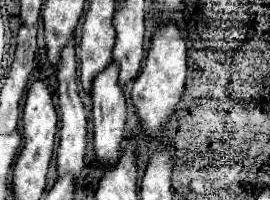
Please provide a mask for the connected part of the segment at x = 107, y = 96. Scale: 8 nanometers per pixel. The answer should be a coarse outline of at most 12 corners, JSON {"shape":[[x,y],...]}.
{"shape":[[116,62],[92,80],[96,160],[120,156],[126,100]]}

